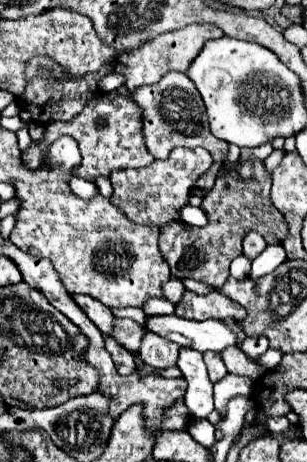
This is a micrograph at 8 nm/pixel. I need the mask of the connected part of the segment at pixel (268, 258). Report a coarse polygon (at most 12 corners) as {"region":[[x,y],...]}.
{"region":[[267,245],[253,259],[251,279],[271,273],[285,261],[281,245]]}

